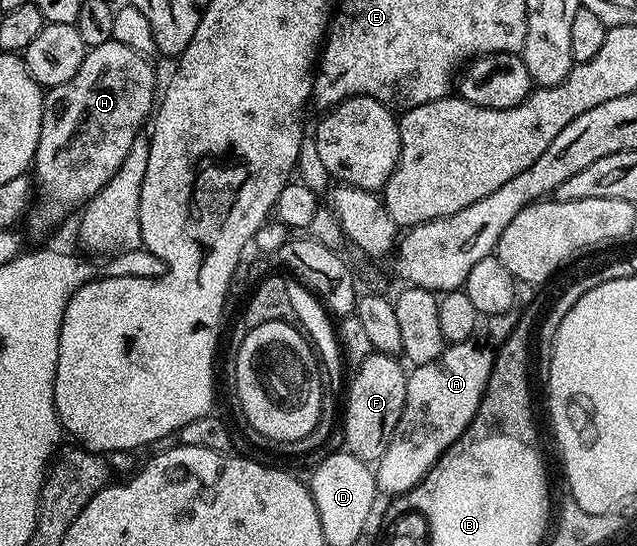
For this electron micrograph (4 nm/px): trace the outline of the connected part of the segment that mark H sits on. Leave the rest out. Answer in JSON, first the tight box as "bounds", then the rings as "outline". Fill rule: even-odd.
{"bounds":[24,41,156,235],"outline":[[[113,41],[104,45],[96,45],[87,50],[84,61],[80,65],[80,69],[76,73],[76,77],[72,77],[68,81],[64,81],[64,85],[56,85],[49,88],[45,92],[42,101],[42,124],[40,125],[40,141],[36,145],[36,153],[32,164],[32,179],[36,184],[36,198],[33,200],[32,206],[24,216],[24,223],[27,223],[32,230],[38,235],[46,235],[53,229],[57,223],[62,223],[66,219],[69,211],[77,212],[79,208],[85,205],[94,195],[100,193],[112,176],[120,169],[124,163],[125,157],[132,146],[133,139],[143,132],[142,125],[151,118],[152,112],[156,107],[156,91],[154,95],[154,67],[147,56],[136,53],[132,49],[128,49],[128,45],[120,45]]]}

